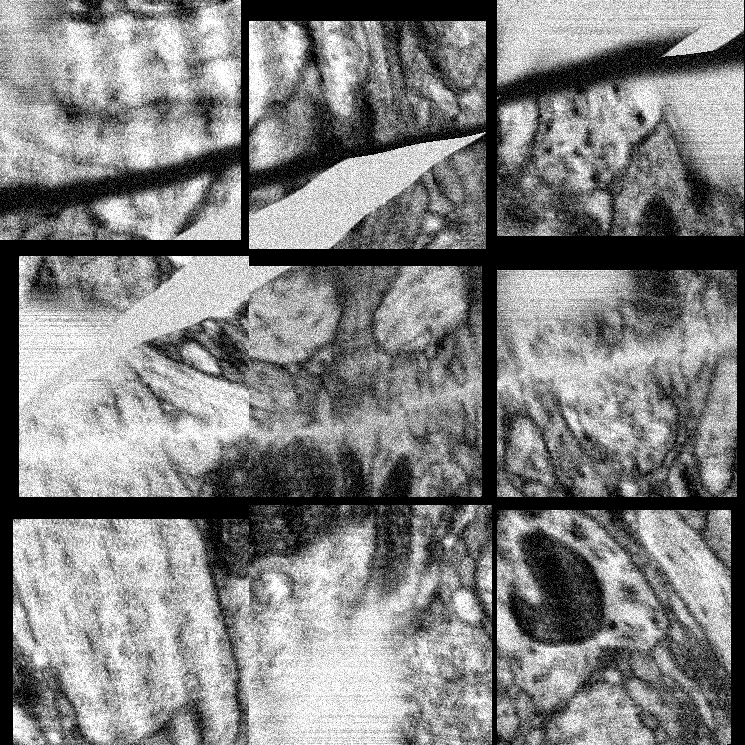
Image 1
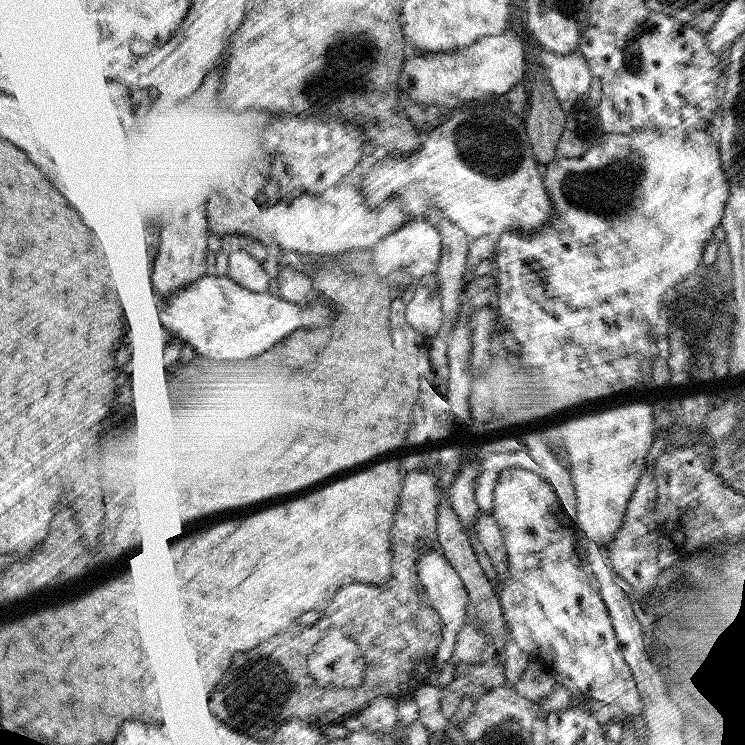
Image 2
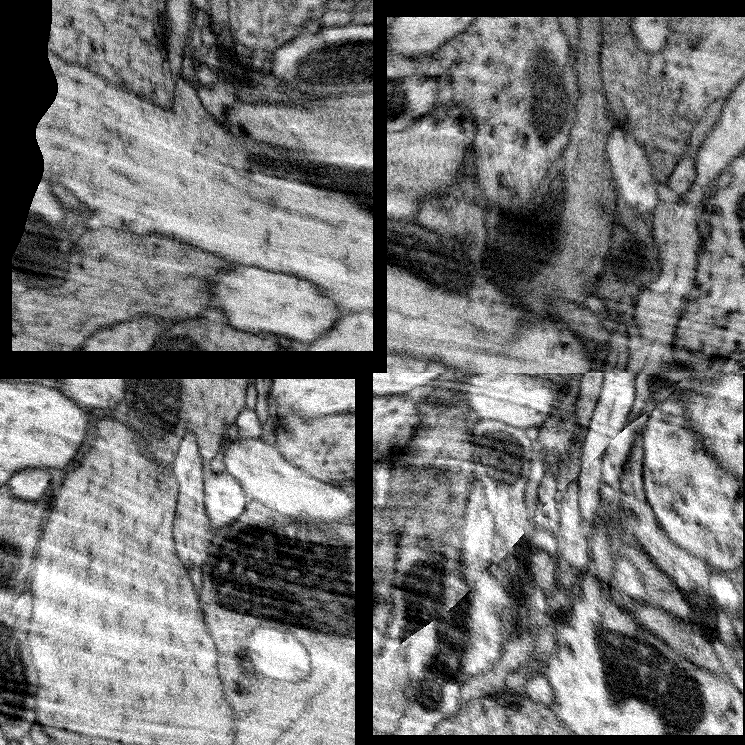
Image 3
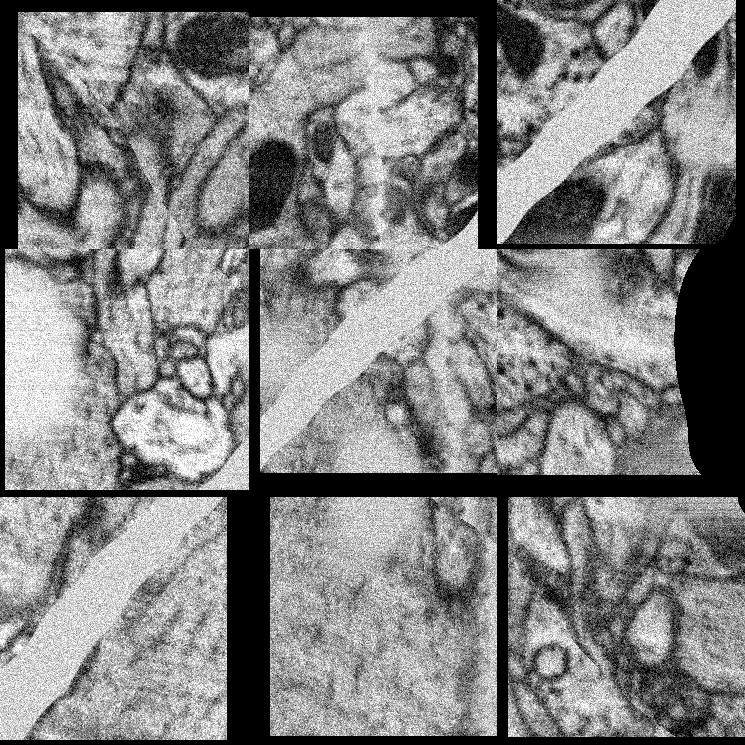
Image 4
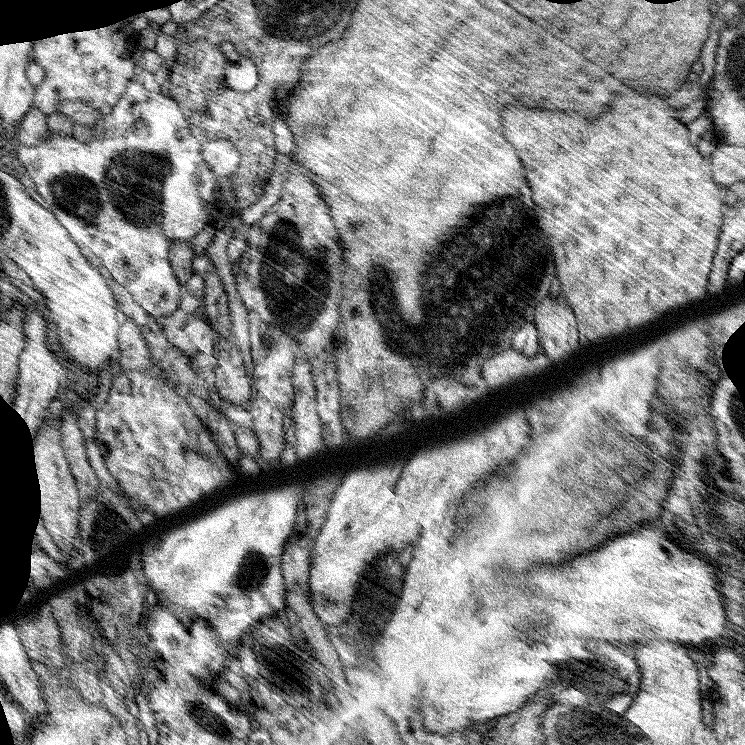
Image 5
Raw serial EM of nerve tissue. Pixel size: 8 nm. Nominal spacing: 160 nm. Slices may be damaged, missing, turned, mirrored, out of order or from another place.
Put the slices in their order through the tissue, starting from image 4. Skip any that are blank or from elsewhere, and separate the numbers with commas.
4, 2, 5, 1, 3

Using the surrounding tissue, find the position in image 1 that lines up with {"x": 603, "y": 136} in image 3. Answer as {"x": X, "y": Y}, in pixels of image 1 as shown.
{"x": 405, "y": 45}

